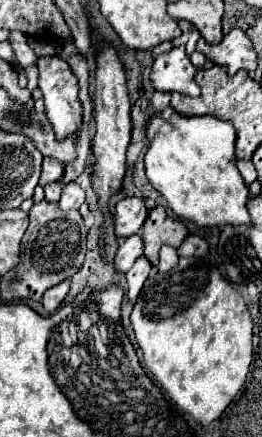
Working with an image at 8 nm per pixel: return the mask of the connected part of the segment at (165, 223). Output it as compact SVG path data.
M162 206L150 210L144 226L142 226L142 242L144 242L144 258L152 266L158 266L158 250L162 244L170 244L178 248L182 240L188 236L186 226L180 220L166 216Z

